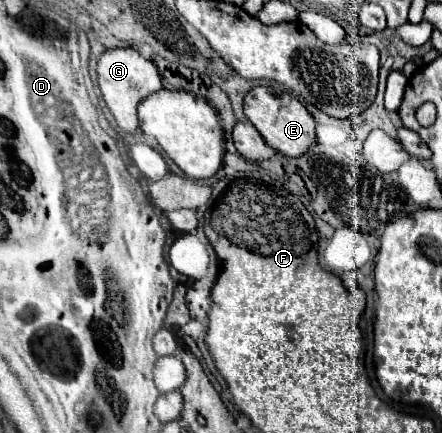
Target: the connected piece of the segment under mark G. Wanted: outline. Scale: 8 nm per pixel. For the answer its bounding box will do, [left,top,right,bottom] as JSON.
[96,48,162,132]

